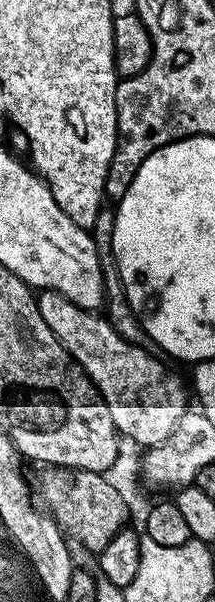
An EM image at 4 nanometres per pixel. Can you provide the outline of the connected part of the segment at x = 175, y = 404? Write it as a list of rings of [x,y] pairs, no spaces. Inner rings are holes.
[[[55,290],[41,291],[37,295],[37,299],[38,311],[40,316],[44,316],[44,324],[48,324],[48,328],[52,328],[56,340],[60,340],[60,344],[64,344],[64,348],[72,355],[74,361],[80,364],[80,368],[92,380],[92,384],[100,392],[104,404],[108,404],[108,412],[112,412],[112,420],[116,424],[119,435],[123,439],[131,438],[136,445],[142,446],[141,448],[159,446],[161,442],[168,440],[168,436],[172,436],[176,424],[180,424],[180,420],[188,413],[187,383],[185,386],[161,362],[161,360],[163,361],[161,357],[153,358],[148,351],[141,350],[143,348],[141,345],[124,340],[124,336],[120,336],[114,325],[101,313],[80,308],[76,304],[72,304],[72,300],[60,296]]]

